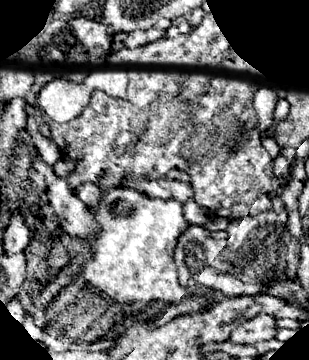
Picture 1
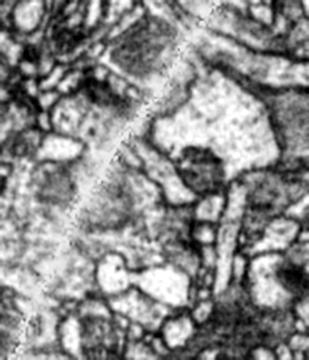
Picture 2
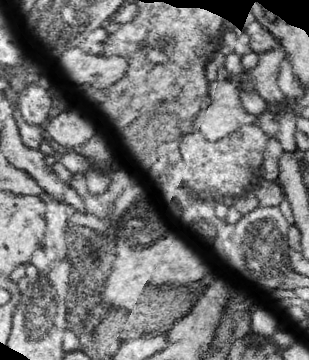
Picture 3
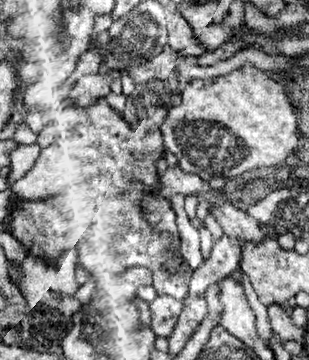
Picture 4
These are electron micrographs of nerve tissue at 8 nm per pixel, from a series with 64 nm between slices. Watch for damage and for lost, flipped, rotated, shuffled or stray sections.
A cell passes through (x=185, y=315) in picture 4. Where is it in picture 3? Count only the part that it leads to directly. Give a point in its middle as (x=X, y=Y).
(x=31, y=138)

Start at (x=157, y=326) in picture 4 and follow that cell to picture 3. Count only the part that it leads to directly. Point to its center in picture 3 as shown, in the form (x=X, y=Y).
(x=34, y=104)

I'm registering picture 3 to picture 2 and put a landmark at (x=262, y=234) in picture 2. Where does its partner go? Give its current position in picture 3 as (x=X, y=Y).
(x=57, y=244)

